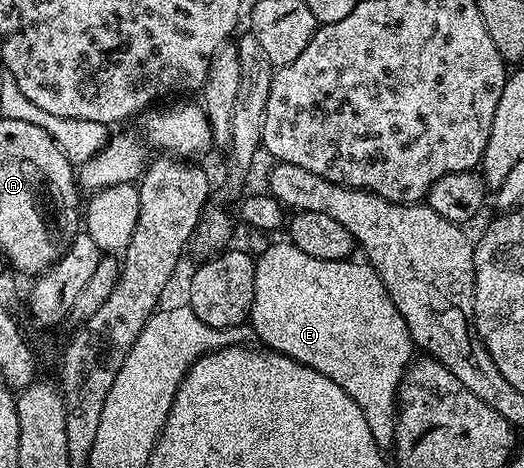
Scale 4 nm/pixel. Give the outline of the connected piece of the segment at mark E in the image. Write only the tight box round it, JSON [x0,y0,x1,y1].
[252,240,415,450]

